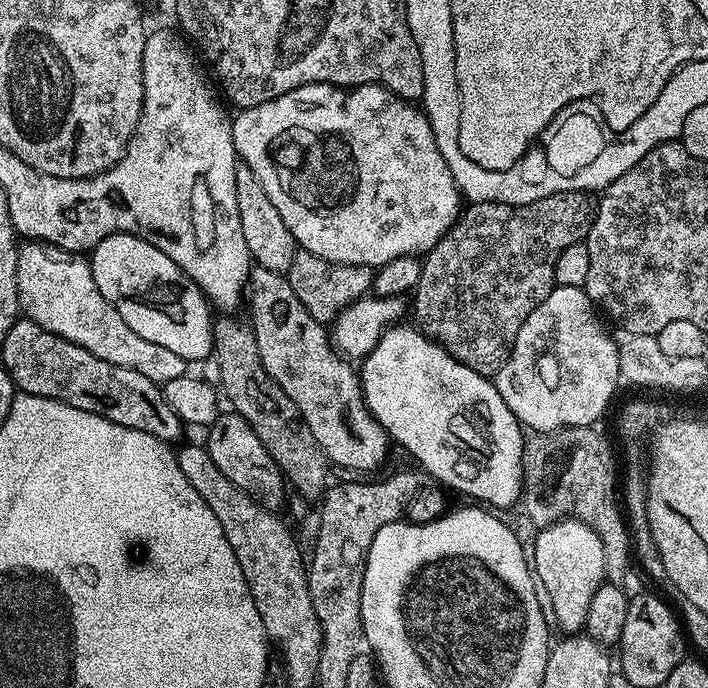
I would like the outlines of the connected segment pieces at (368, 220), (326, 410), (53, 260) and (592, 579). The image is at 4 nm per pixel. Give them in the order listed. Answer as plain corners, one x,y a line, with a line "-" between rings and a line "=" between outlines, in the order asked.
303,84
270,102
262,102
253,108
242,108
231,117
234,150
242,161
243,167
254,170
254,178
262,182
262,190
266,190
270,202
282,214
282,222
294,234
297,245
310,254
318,254
318,258
326,258
335,264
367,264
379,266
388,264
394,258
403,256
419,257
427,254
435,244
447,234
456,223
462,211
460,188
442,158
442,150
438,150
438,142
434,138
434,130
428,117
415,103
403,100
381,84
361,84
359,88
345,90
335,84
=
253,267
248,273
248,283
246,285
246,304
252,307
252,316
250,323
254,335
257,338
259,357
262,358
262,365
266,368
266,373
270,374
270,378
274,380
286,392
287,397
294,402
294,405
301,412
302,418
305,419
306,425
310,426
310,431
314,434
315,441
321,446
325,452
325,457
329,465
340,468
349,468
352,472
368,472
364,474
372,474
376,467
383,462
388,456
388,444
390,445
390,437
388,431
378,423
370,414
370,410
364,405
364,392
360,388
360,378
355,367
351,368
349,361
341,356
335,348
332,347
329,331
325,325
320,324
313,316
306,314
306,306
302,306
302,302
298,302
298,297
295,296
294,290
290,290
290,282
287,275
283,272
275,272
274,270
266,270
265,268
=
39,240
21,243
16,254
16,286
20,311
27,319
38,322
38,326
50,334
58,334
58,338
66,338
66,342
82,346
82,350
90,350
90,354
102,358
102,362
126,366
126,370
135,370
161,386
170,382
170,378
189,371
189,361
155,342
146,342
146,338
134,334
134,330
122,322
122,314
102,298
94,282
91,263
83,255
=
571,518
557,520
556,523
539,529
535,534
536,545
530,548
530,564
534,569
535,579
546,597
551,619
554,624
556,619
557,626
562,630
561,633
583,633
594,592
606,580
604,574
606,554
602,546
602,538
590,526

